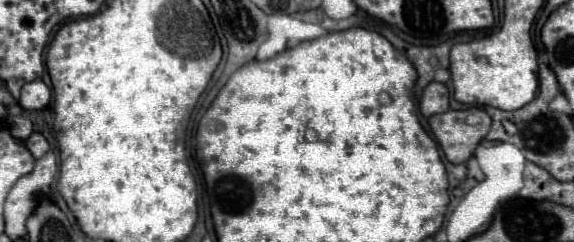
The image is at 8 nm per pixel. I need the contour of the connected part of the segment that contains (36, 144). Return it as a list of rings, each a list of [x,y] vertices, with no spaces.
[[[33,132],[27,140],[27,150],[33,154],[35,160],[39,160],[49,152],[49,142],[39,132]]]

